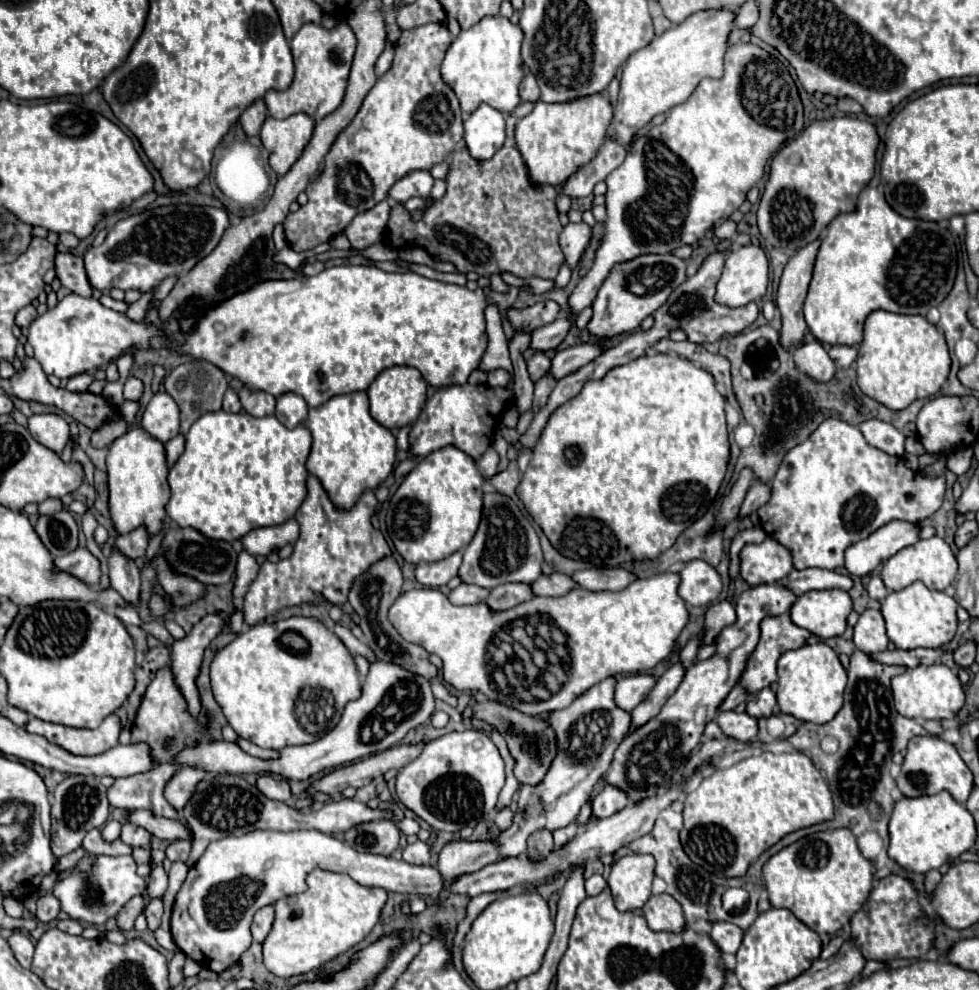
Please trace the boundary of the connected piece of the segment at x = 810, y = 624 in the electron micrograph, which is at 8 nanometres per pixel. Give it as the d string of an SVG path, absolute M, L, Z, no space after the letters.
M842 589L808 591L796 599L790 619L822 639L838 637L846 631L846 617L852 611L852 599Z

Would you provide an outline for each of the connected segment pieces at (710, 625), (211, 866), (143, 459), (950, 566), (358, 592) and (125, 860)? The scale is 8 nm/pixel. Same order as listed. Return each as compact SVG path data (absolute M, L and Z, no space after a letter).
M720 601L710 605L710 609L706 611L706 619L704 619L704 633L702 633L702 647L710 645L712 639L726 627L732 625L736 621L736 613L734 607L728 601Z
M250 831L250 835L240 837L226 837L210 843L204 855L190 867L190 873L176 895L174 911L172 911L172 937L174 943L194 961L202 963L202 967L222 973L230 965L234 965L240 955L250 947L252 935L250 925L252 917L258 909L276 903L282 897L296 895L306 891L306 875L312 869L326 869L334 873L346 873L360 885L368 887L382 887L386 891L396 891L404 895L438 895L444 887L442 877L430 865L410 865L406 861L398 861L394 857L384 855L370 855L354 851L344 841L338 841L332 835L320 831Z
M134 425L108 447L106 467L110 487L110 517L114 529L118 533L130 533L134 527L146 525L150 533L158 533L166 517L164 505L170 497L164 443L158 443L158 439L154 439L146 429Z
M934 535L930 539L920 539L918 543L908 545L896 555L892 555L882 567L882 581L890 591L900 591L912 585L914 581L922 581L932 591L944 591L954 581L956 571L958 571L958 563L950 545L942 537Z
M386 557L386 559L380 559L378 563L374 563L372 567L368 567L362 575L358 575L354 579L350 595L348 595L348 603L356 611L358 625L362 627L362 631L366 635L366 643L378 655L378 659L382 659L386 663L398 663L400 667L406 667L408 671L414 671L416 675L422 675L428 681L438 679L440 671L436 665L430 663L430 653L424 647L402 639L386 619L386 613L388 613L390 605L394 603L394 599L400 595L400 589L402 589L400 565L396 563L394 557Z
M84 855L70 871L62 871L54 885L54 895L62 903L62 911L76 921L90 925L104 925L134 897L146 889L144 879L136 873L136 861L132 855Z

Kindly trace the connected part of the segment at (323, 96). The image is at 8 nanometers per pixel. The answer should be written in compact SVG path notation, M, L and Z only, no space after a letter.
M346 19L338 21L338 27L334 29L326 29L316 23L304 23L302 29L292 37L290 47L296 65L294 81L284 91L268 91L264 97L266 107L276 119L284 119L298 111L304 111L314 121L320 121L328 113L332 113L344 99L348 73L356 51L356 37Z

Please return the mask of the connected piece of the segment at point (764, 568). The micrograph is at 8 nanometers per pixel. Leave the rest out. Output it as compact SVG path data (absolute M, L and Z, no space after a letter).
M766 537L762 543L748 543L740 551L740 575L748 585L776 583L790 571L790 551L770 537Z

